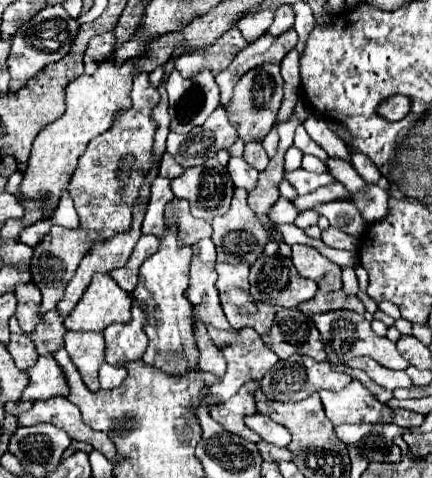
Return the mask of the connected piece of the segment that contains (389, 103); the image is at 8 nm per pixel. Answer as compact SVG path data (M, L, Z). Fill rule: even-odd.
M394 95L394 97L386 99L378 109L378 113L382 117L386 117L388 121L398 121L398 119L406 117L408 111L410 111L410 101L404 95Z

